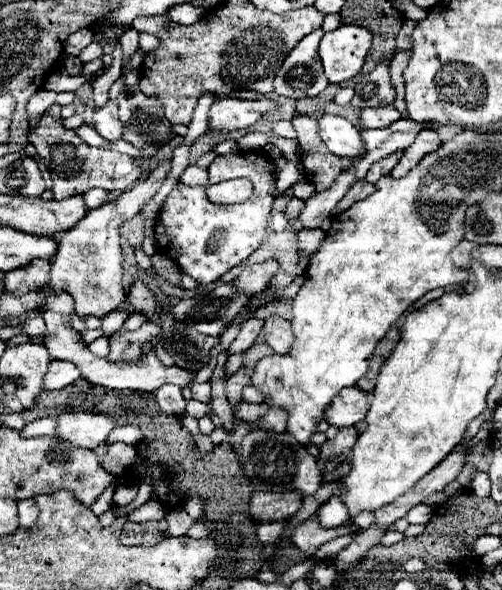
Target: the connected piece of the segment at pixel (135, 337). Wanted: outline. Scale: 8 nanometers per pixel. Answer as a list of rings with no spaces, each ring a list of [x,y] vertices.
[[[145,323],[137,331],[117,331],[111,341],[111,353],[109,361],[137,361],[143,357],[141,349],[145,343],[149,343],[153,337],[161,333],[161,327],[155,323]]]

